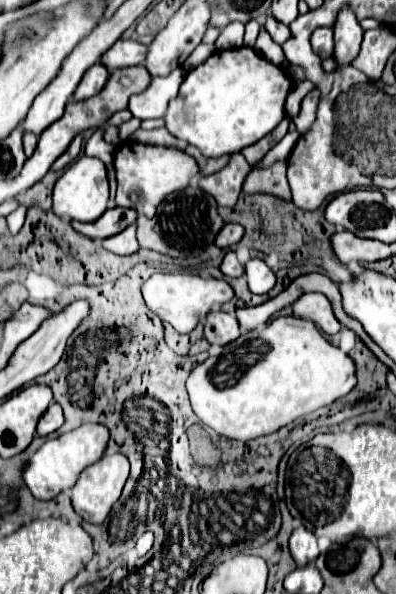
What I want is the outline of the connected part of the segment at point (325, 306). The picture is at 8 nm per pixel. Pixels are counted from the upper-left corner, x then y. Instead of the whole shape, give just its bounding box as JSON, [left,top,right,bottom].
[293,294,341,334]

